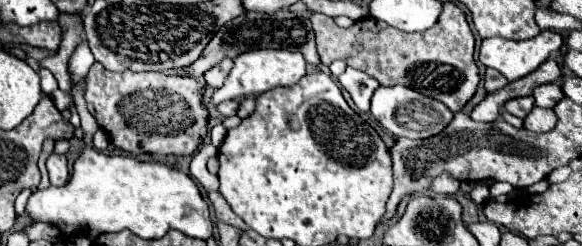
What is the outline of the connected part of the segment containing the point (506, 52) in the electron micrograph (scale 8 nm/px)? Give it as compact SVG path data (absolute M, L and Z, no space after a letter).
M542 30L536 38L532 40L502 40L502 38L486 38L480 46L480 62L488 68L498 70L504 74L508 80L518 80L534 72L542 62L546 62L550 56L554 56L562 48L562 36L554 30Z

